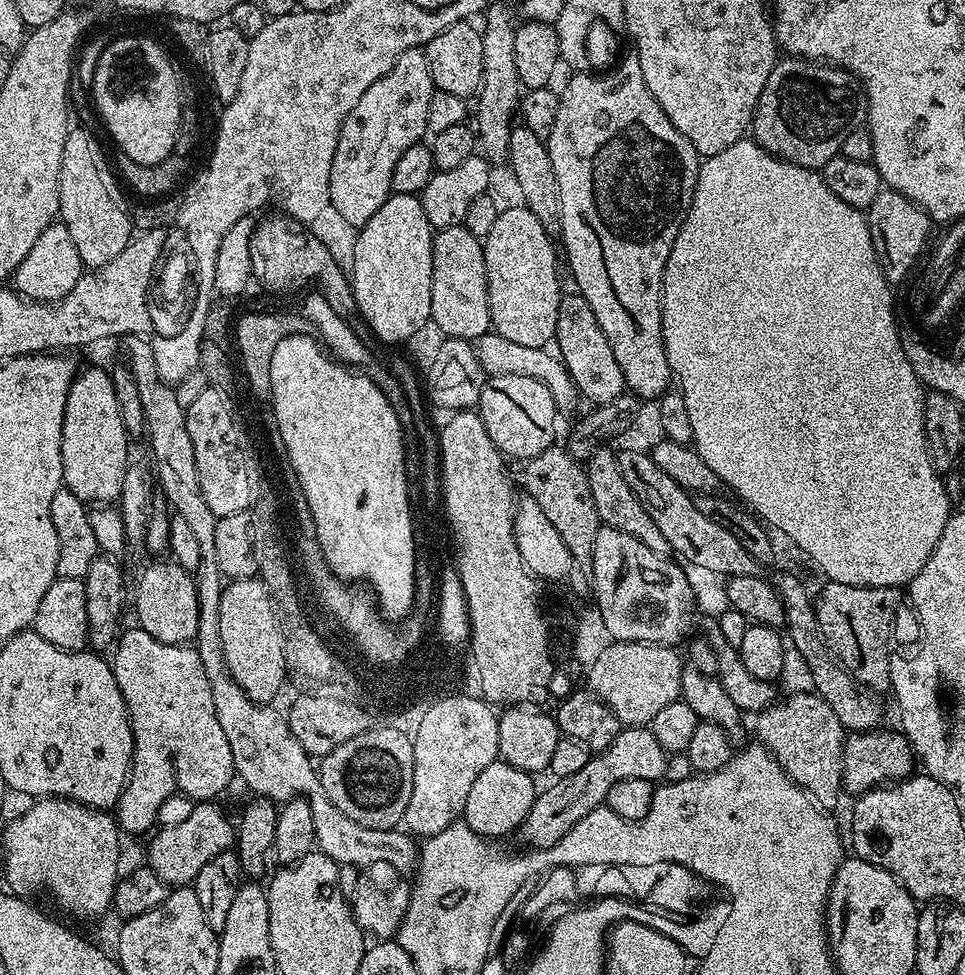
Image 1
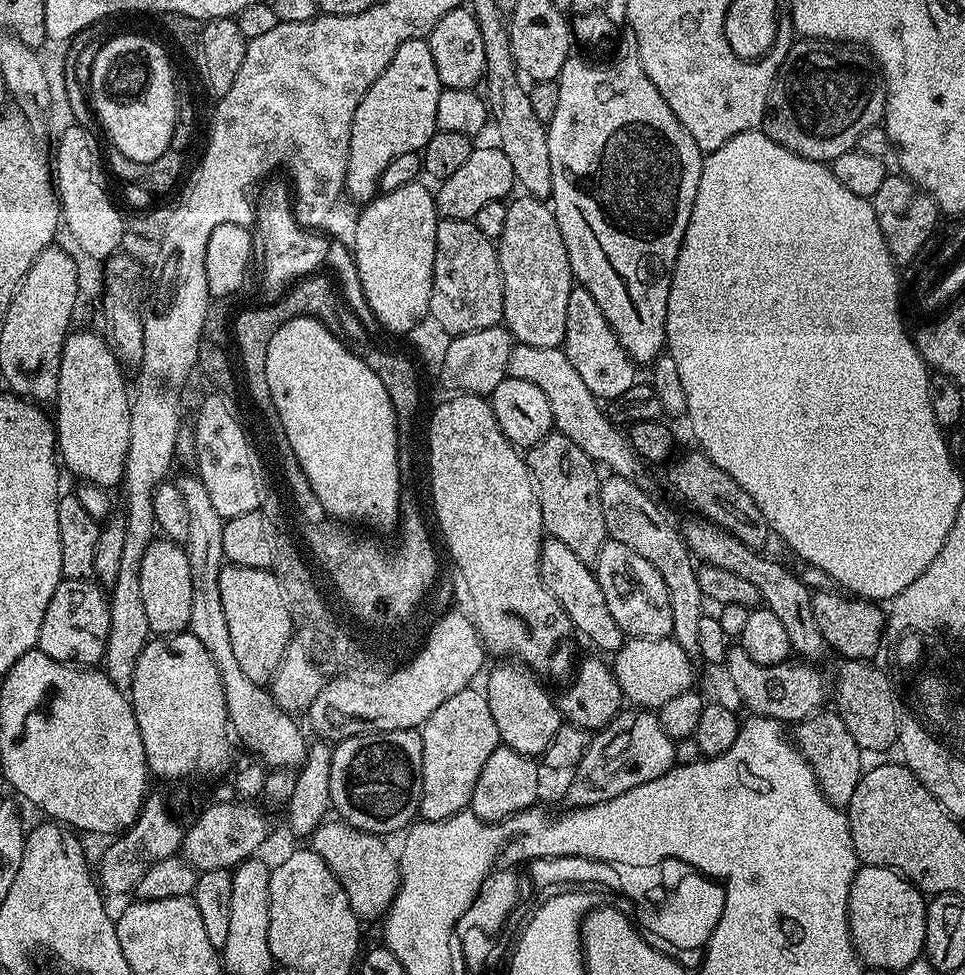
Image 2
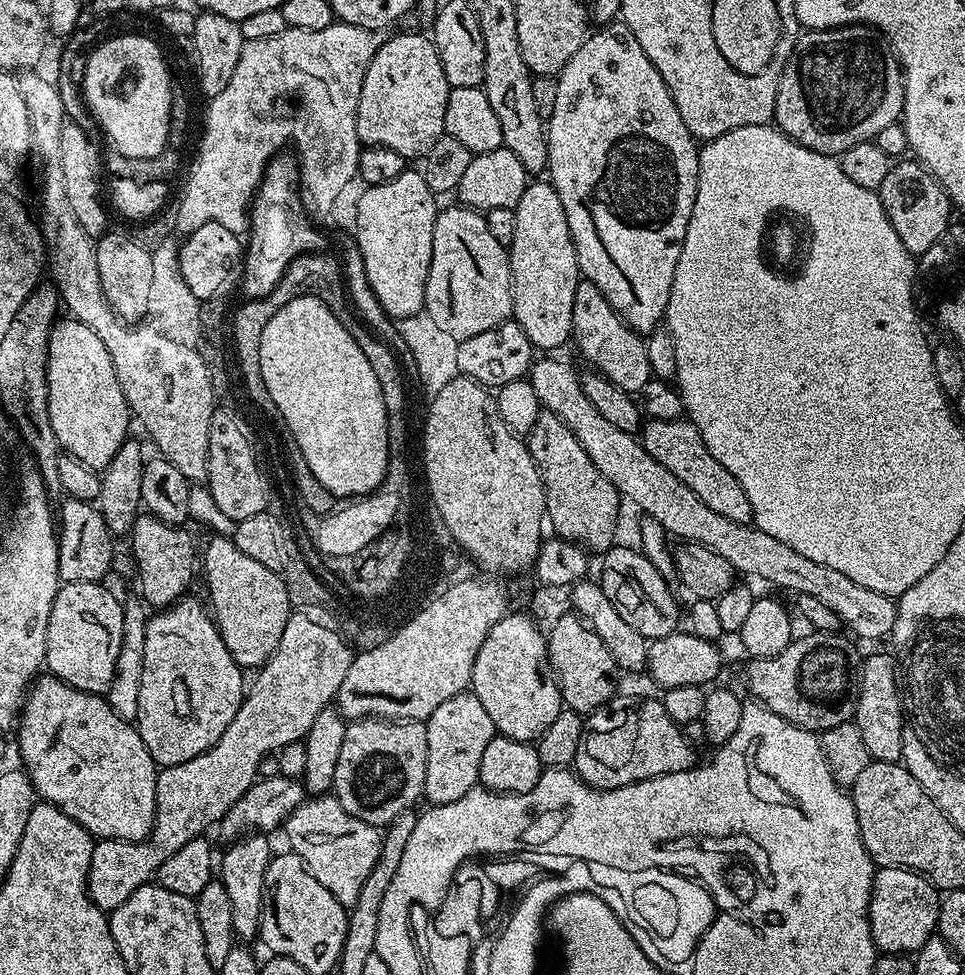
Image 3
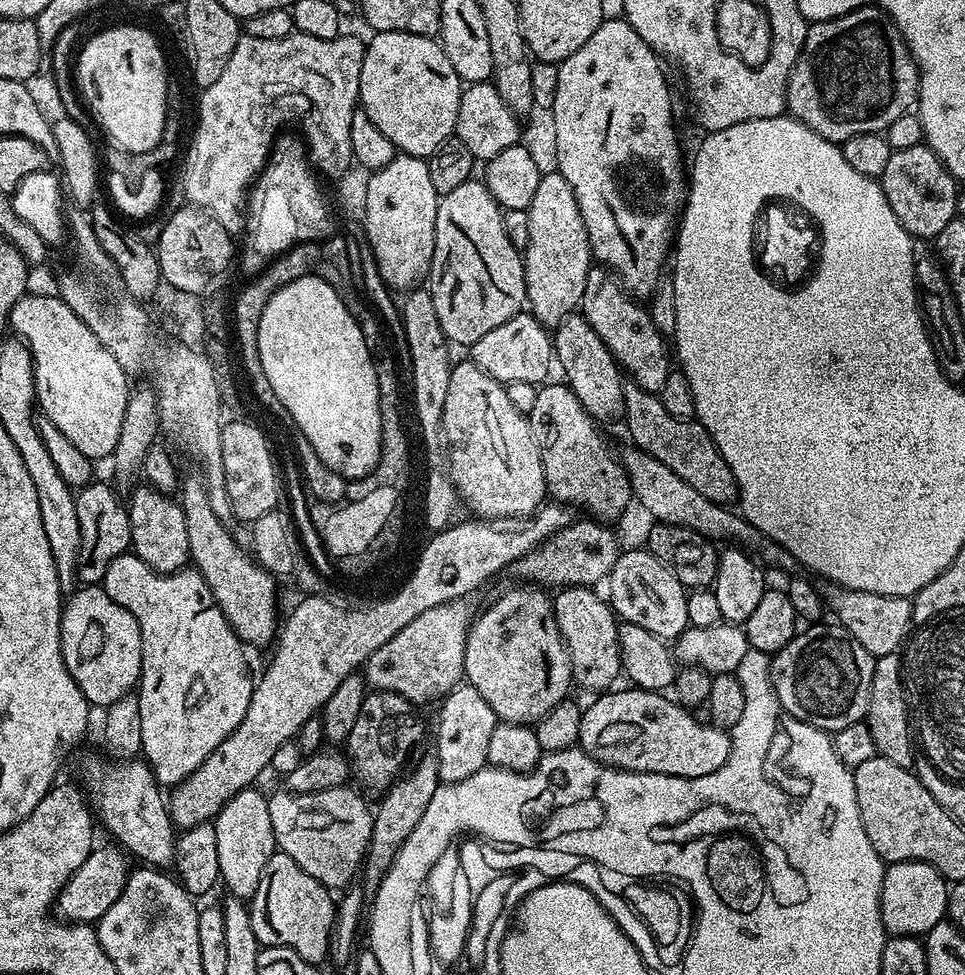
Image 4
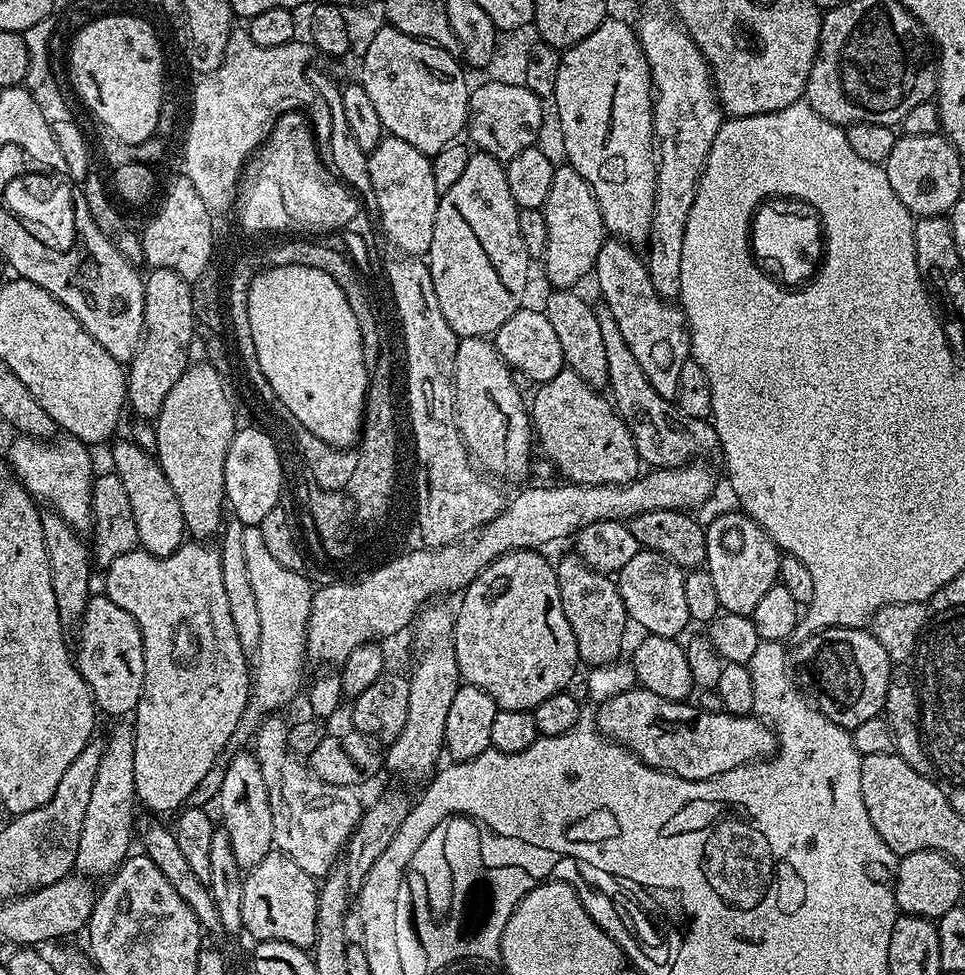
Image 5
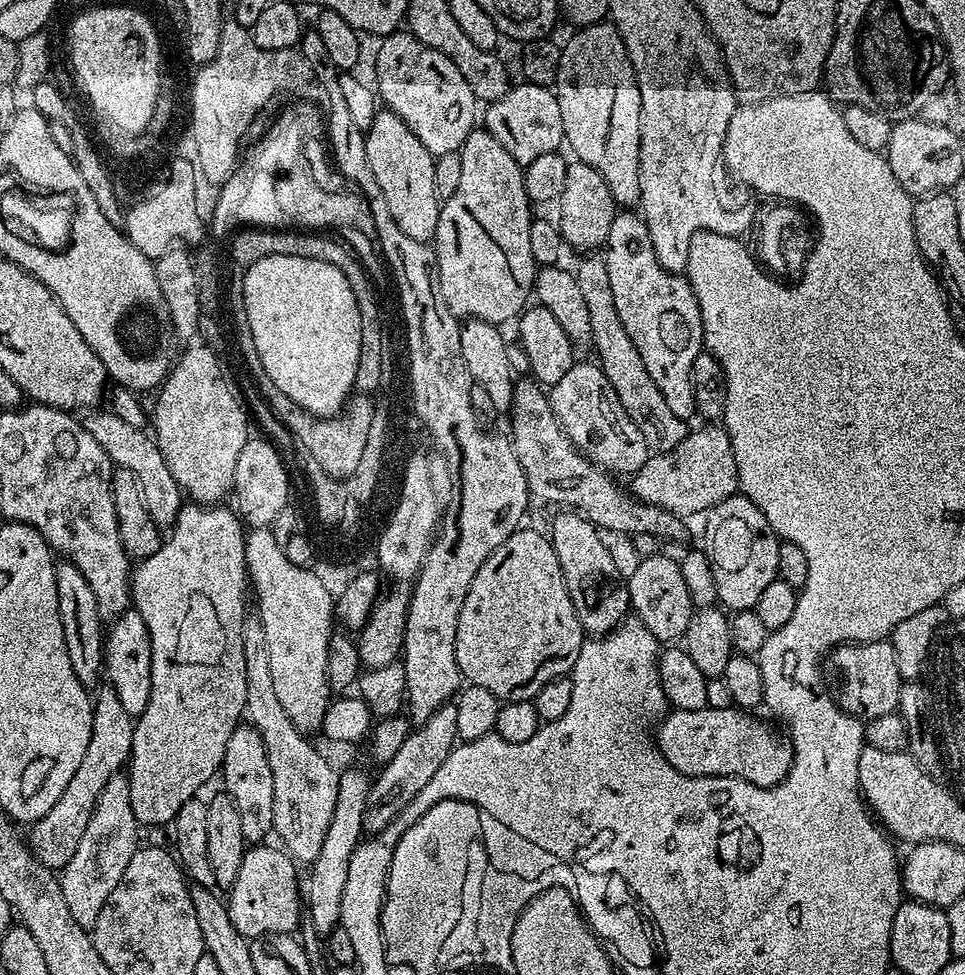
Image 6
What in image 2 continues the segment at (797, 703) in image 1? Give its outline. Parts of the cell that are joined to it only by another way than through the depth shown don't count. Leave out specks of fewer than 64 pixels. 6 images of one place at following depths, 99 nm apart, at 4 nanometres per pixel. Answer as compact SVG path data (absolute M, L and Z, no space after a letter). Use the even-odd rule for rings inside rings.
M821 710L816 715L799 721L795 728L796 749L808 759L822 794L835 808L847 809L862 775L862 767L860 768L862 749L854 742L850 730L846 730L846 722L842 722L842 718L836 715L835 711Z

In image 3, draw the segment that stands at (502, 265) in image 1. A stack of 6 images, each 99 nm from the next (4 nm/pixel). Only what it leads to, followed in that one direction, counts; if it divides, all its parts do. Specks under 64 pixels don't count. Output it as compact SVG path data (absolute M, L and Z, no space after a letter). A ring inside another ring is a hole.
M533 179L516 203L514 242L507 245L512 271L512 314L526 330L533 349L560 348L572 340L574 290L578 290L580 267L566 222L562 198L552 183Z

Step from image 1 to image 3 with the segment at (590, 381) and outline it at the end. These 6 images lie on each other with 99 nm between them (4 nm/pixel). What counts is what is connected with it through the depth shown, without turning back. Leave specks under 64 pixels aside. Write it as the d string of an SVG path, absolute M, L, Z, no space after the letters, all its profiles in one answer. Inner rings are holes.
M581 279L578 290L574 290L572 340L574 341L574 345L576 344L577 350L592 363L589 365L591 365L595 371L600 372L610 382L614 382L614 386L618 386L624 392L629 394L643 393L646 382L653 379L650 359L647 357L645 337L641 335L641 333L634 331L632 327L617 314L614 306L610 306L610 302L608 302L602 294L602 290L598 290L598 286L594 286L594 282L586 279Z

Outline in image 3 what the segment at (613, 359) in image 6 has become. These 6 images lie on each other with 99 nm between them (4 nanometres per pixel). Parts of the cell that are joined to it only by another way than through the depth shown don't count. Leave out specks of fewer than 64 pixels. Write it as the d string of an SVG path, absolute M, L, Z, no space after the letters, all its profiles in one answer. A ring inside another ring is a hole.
M649 419L642 428L642 443L654 462L662 462L662 466L666 466L674 478L686 482L686 486L690 486L690 490L694 490L694 494L698 494L698 498L710 506L710 510L730 518L730 522L752 524L753 508L750 506L750 498L746 498L746 490L738 486L738 478L731 467L718 462L718 458L710 454L706 442L702 442L702 434L698 434L691 420Z

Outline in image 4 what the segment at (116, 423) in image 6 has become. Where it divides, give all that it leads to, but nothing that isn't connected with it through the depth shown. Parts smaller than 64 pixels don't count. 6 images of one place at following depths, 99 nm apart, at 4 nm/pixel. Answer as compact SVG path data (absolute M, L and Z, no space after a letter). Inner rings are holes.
M147 486L136 488L132 492L132 501L127 501L128 517L130 518L130 534L132 535L131 551L142 562L146 562L156 572L179 572L189 563L190 534L186 534L186 514L179 503L163 492Z

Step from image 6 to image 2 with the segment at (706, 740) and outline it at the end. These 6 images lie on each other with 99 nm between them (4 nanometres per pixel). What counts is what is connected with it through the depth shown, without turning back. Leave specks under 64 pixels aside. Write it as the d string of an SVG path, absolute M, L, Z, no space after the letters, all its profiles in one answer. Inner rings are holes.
M622 710L605 728L589 739L582 762L571 773L568 800L573 809L610 802L654 778L662 778L677 763L677 741L662 730L659 715L652 710Z

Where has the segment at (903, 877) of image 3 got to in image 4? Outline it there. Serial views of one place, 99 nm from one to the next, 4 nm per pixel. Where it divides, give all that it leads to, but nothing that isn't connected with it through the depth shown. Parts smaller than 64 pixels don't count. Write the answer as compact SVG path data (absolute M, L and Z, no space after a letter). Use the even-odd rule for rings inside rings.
M921 860L889 863L884 870L880 909L884 931L888 936L923 937L948 914L949 881L934 866Z

